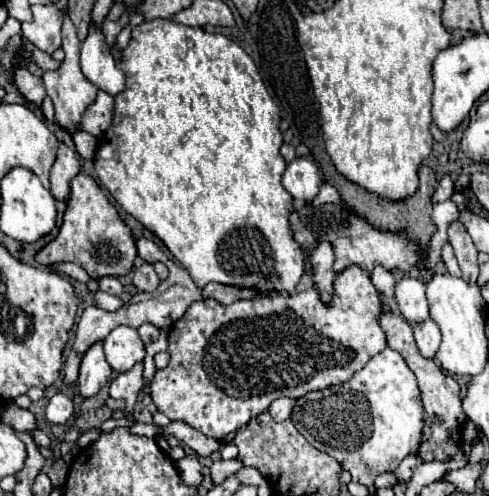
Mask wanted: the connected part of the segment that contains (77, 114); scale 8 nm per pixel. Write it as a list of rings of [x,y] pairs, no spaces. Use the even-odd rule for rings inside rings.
[[[65,16],[65,22],[63,22],[63,46],[61,48],[65,52],[63,62],[59,64],[59,68],[43,72],[43,82],[45,82],[45,88],[47,88],[47,96],[53,100],[53,106],[55,106],[55,124],[59,124],[61,128],[67,128],[69,132],[75,132],[75,128],[79,128],[79,122],[81,122],[81,116],[83,116],[85,108],[95,100],[99,88],[95,84],[91,84],[81,72],[79,40],[77,40],[75,26],[73,26],[69,16]]]

